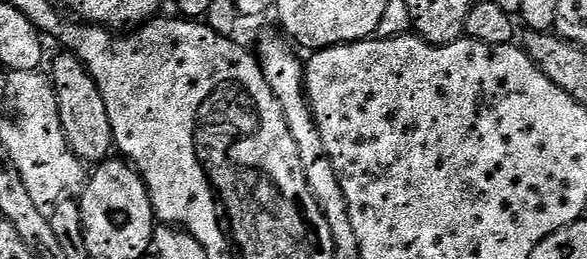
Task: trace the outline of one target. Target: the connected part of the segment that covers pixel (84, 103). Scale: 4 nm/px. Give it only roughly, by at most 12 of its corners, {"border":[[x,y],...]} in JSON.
{"border":[[53,59],[63,133],[82,163],[115,147],[107,105],[85,64]]}

